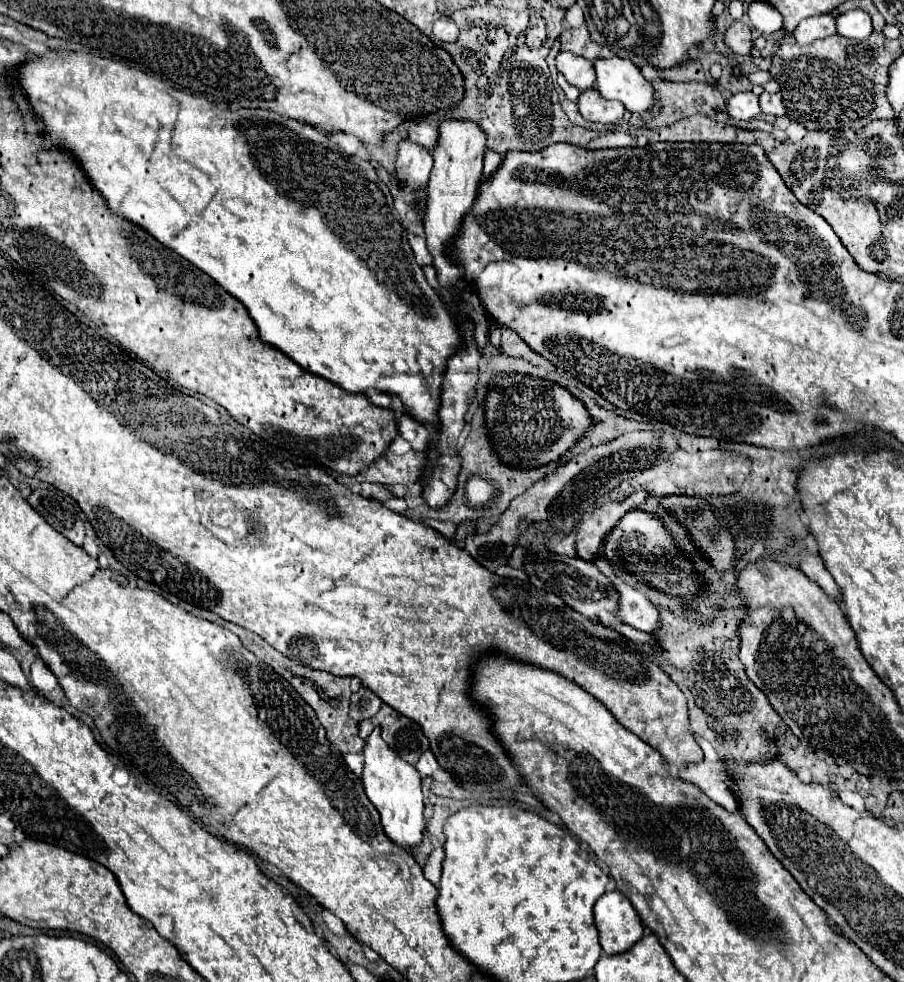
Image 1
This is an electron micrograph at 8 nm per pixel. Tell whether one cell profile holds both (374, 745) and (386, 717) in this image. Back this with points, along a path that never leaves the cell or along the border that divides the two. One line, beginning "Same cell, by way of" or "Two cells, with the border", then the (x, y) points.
Two cells, with the border (365, 739), (371, 735), (371, 732), (376, 727), (381, 727), (381, 736), (393, 750), (397, 751), (400, 757)

